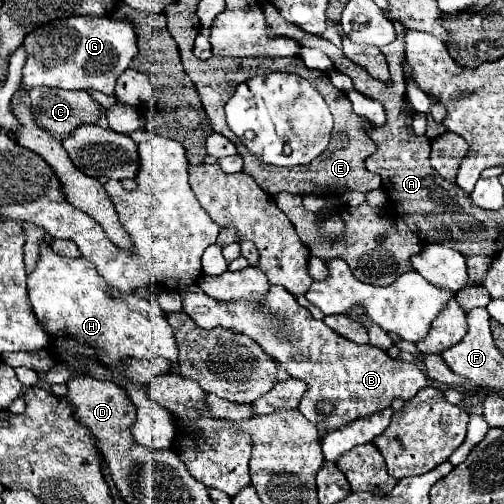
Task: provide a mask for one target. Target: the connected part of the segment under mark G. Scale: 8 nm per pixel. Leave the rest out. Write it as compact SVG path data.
M70 16L44 24L26 36L22 46L26 48L28 58L22 68L20 94L38 86L64 90L92 88L104 94L114 94L118 76L128 68L130 60L138 52L133 26L122 20L94 16Z

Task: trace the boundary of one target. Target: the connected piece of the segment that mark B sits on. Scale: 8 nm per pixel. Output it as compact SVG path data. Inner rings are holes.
M190 286L190 288L182 290L180 294L184 298L184 312L196 324L200 324L206 330L216 328L216 326L224 326L224 328L230 328L234 332L242 332L242 334L250 336L252 340L256 340L264 348L264 352L268 356L272 356L274 360L278 360L284 366L284 370L290 374L290 378L296 378L296 380L306 382L308 390L304 392L298 410L312 424L316 424L320 438L324 434L332 432L332 430L338 430L338 428L342 428L346 424L352 424L354 420L370 418L372 414L390 408L390 404L392 404L394 398L410 400L410 398L416 396L416 392L420 388L424 388L428 384L426 374L418 368L418 364L408 364L408 362L402 362L402 360L392 360L384 350L378 350L378 348L370 346L370 344L364 344L362 346L362 344L356 344L356 342L352 342L352 340L336 334L322 320L312 318L312 314L304 306L300 306L296 302L296 298L290 292L286 292L286 288L282 288L282 286L270 286L270 292L266 294L266 300L262 304L244 302L244 300L228 302L228 304L216 302L216 300L210 300L210 296L206 296L206 292L202 292L198 286ZM322 400L324 402L330 402L334 406L334 410L330 414L320 414L316 410L316 406Z

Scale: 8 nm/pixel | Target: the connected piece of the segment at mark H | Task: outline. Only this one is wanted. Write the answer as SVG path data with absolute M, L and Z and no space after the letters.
M44 242L40 244L40 262L36 270L28 276L28 292L30 292L30 302L34 308L34 314L42 328L50 336L50 350L66 350L72 352L74 356L82 358L92 358L98 362L116 362L116 360L126 360L128 356L134 358L168 358L172 362L172 368L178 368L176 356L176 344L174 344L174 332L170 324L164 318L162 308L158 302L138 298L134 294L118 294L118 298L108 298L108 286L104 280L98 276L94 264L90 264L84 258L62 258L56 256Z

